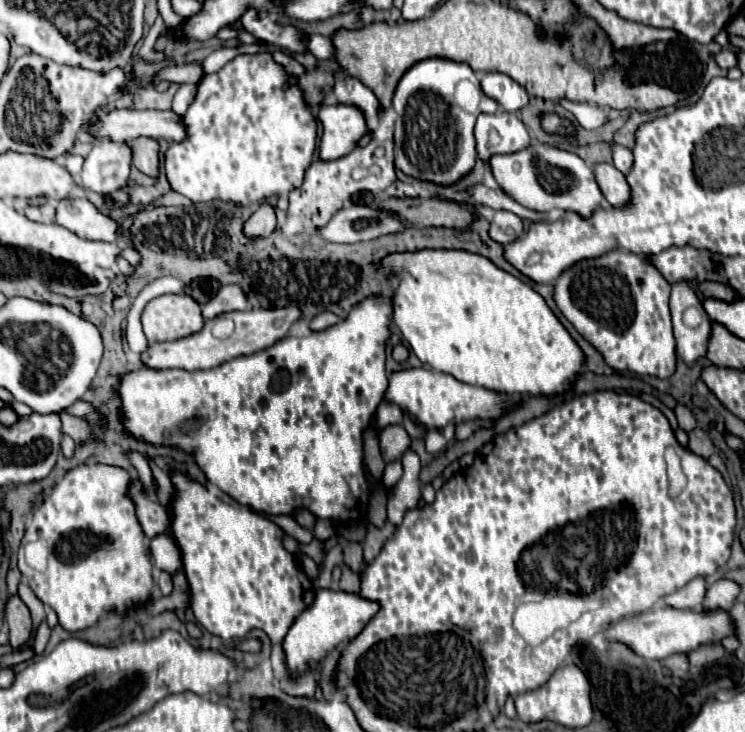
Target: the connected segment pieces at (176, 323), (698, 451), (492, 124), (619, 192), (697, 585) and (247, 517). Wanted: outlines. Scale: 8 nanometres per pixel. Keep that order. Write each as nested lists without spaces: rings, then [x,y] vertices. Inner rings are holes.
[[[164,294],[142,310],[142,328],[150,344],[190,336],[202,326],[200,304],[186,294]]]
[[[696,428],[696,430],[692,430],[688,436],[690,436],[688,448],[690,448],[696,456],[702,456],[704,460],[708,460],[708,458],[714,454],[714,446],[712,446],[712,442],[710,442],[710,438],[708,438],[708,434],[706,434],[704,430]]]
[[[502,110],[494,114],[480,114],[474,134],[476,134],[476,152],[484,162],[488,162],[492,154],[518,152],[530,144],[522,120]],[[492,132],[496,136],[496,142],[490,142]]]
[[[594,164],[592,172],[608,204],[622,206],[630,198],[630,188],[628,188],[626,178],[612,164]]]
[[[694,578],[692,582],[688,582],[686,586],[678,588],[676,592],[668,594],[664,598],[664,602],[676,610],[692,610],[692,608],[698,608],[702,598],[704,598],[704,592],[706,592],[706,582],[704,578]]]
[[[170,470],[168,474],[174,484],[174,498],[168,504],[170,516],[172,516],[170,528],[172,528],[174,540],[180,548],[184,574],[188,578],[188,586],[194,596],[196,620],[210,634],[220,636],[224,640],[244,638],[244,634],[248,634],[252,628],[264,630],[272,640],[272,664],[278,666],[280,668],[278,674],[282,674],[280,688],[290,696],[312,698],[314,690],[316,690],[316,680],[312,676],[312,670],[306,670],[304,674],[298,674],[298,676],[288,674],[288,668],[284,666],[284,648],[280,646],[280,642],[284,642],[284,634],[288,634],[288,626],[292,626],[292,622],[296,622],[296,614],[300,614],[300,610],[306,610],[308,606],[312,606],[312,598],[316,596],[312,582],[300,572],[302,568],[298,566],[296,556],[290,554],[282,546],[284,530],[248,506],[236,508],[236,506],[220,502],[216,496],[212,496],[206,490],[204,484],[200,484],[198,480],[190,478],[184,472]]]

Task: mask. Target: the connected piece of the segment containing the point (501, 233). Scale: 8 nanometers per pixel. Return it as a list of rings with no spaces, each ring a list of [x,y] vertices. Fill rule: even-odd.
[[[500,210],[494,214],[492,224],[490,224],[490,238],[492,240],[506,246],[520,236],[522,236],[522,220],[516,214],[506,212],[506,210]]]

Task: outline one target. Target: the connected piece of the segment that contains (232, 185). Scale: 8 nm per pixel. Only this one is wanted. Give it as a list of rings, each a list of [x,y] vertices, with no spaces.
[[[270,52],[238,54],[216,74],[204,74],[198,82],[196,98],[182,120],[186,138],[184,142],[170,144],[164,166],[170,174],[172,190],[192,202],[222,200],[246,208],[250,204],[264,204],[272,196],[290,194],[304,184],[304,174],[316,152],[318,124],[308,102],[304,102],[298,84],[292,82],[292,76],[272,58]]]

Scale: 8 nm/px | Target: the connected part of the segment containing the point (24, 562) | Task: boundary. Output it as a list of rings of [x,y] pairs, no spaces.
[[[76,466],[26,522],[18,568],[34,594],[56,610],[58,622],[68,632],[94,626],[102,612],[124,616],[132,604],[144,602],[152,592],[152,562],[128,498],[130,480],[130,472],[122,468]]]

